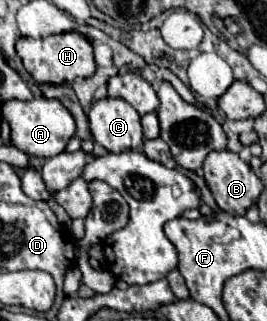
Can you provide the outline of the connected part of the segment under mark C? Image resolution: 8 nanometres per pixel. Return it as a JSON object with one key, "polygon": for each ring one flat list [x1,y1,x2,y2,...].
{"polygon":[[110,96,94,100,88,120,94,142,102,144,108,152,140,150,144,144,140,114,126,100]]}

